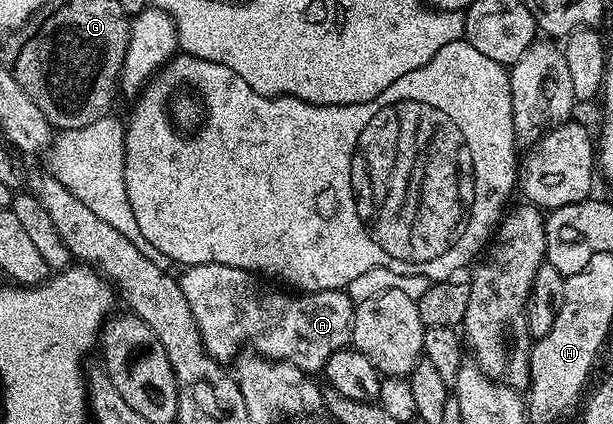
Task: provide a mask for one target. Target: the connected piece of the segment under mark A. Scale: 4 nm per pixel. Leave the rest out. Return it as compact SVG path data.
M191 264L183 272L186 273L180 276L182 293L192 310L206 352L213 360L233 361L239 355L241 344L255 344L261 355L292 363L314 374L332 353L351 343L356 304L345 291L333 288L305 294L277 292L274 288L265 288L255 273L223 264Z

